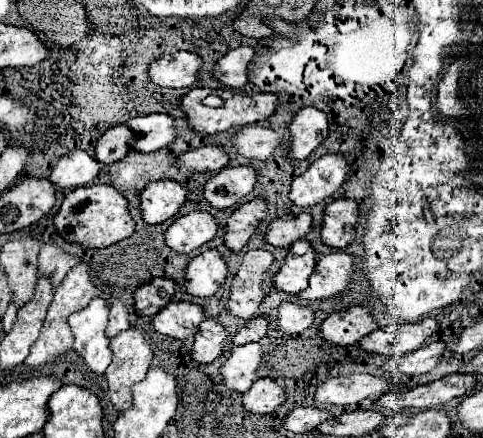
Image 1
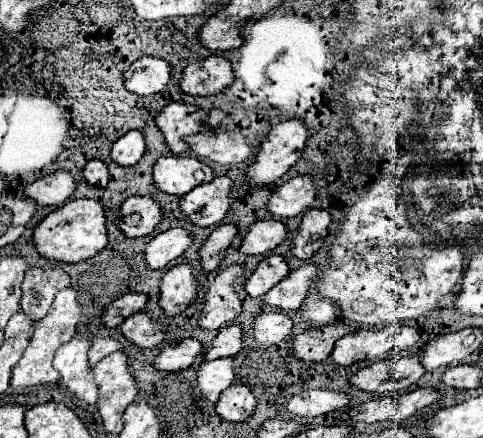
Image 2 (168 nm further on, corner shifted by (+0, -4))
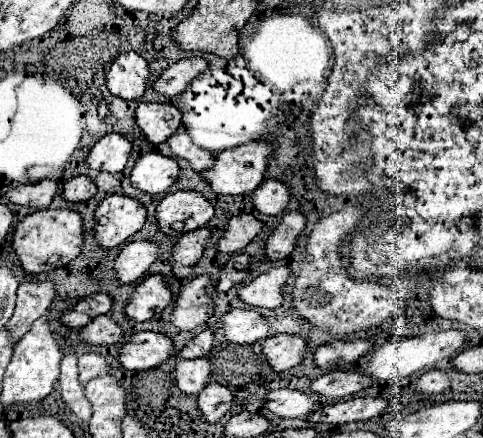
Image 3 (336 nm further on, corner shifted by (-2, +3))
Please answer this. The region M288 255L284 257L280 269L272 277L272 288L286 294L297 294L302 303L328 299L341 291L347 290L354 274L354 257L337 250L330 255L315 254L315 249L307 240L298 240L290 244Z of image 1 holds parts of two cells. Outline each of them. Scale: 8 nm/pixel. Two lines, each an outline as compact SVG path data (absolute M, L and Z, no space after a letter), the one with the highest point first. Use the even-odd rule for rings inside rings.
M303 238L291 243L287 254L271 279L272 288L286 294L298 294L308 288L318 256L311 243Z
M341 250L318 256L308 288L298 292L298 300L305 304L340 294L351 284L354 270L354 257Z

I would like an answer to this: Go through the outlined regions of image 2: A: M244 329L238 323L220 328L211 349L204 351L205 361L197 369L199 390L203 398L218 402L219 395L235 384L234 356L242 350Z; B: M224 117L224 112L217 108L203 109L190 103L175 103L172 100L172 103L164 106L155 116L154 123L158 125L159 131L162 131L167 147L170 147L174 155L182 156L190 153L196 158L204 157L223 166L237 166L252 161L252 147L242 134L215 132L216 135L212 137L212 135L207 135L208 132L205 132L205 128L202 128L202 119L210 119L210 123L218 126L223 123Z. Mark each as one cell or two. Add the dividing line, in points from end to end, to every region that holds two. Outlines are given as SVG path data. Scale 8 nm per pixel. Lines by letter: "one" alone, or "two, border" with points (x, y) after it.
A: two, border (233, 356), (219, 357), (206, 360)
B: two, border (204, 132), (192, 134), (185, 140), (189, 145), (189, 152)

